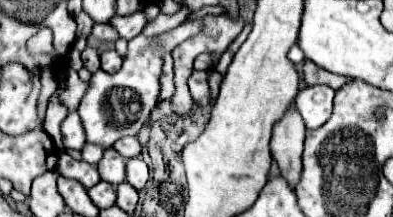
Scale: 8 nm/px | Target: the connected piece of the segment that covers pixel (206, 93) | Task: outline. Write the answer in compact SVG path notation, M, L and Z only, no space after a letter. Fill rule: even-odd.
M194 71L188 79L188 87L190 87L190 95L194 99L194 103L198 103L200 107L206 107L212 103L212 95L210 95L210 85L208 85L208 75L210 71Z

